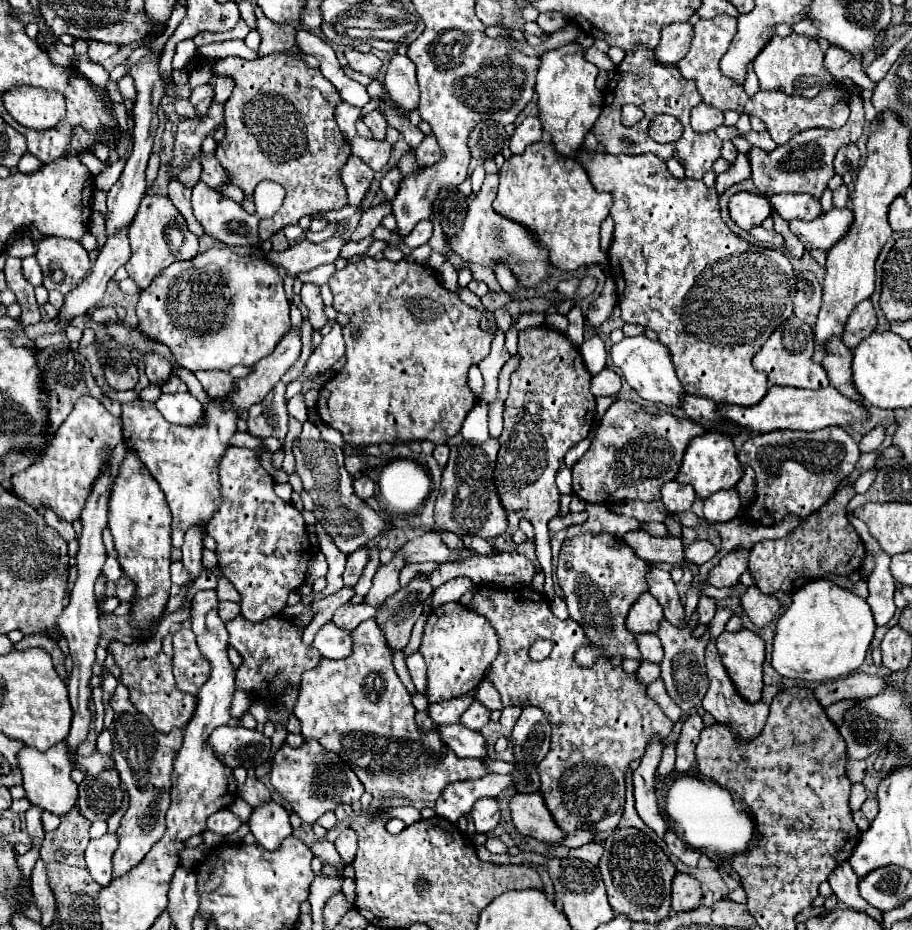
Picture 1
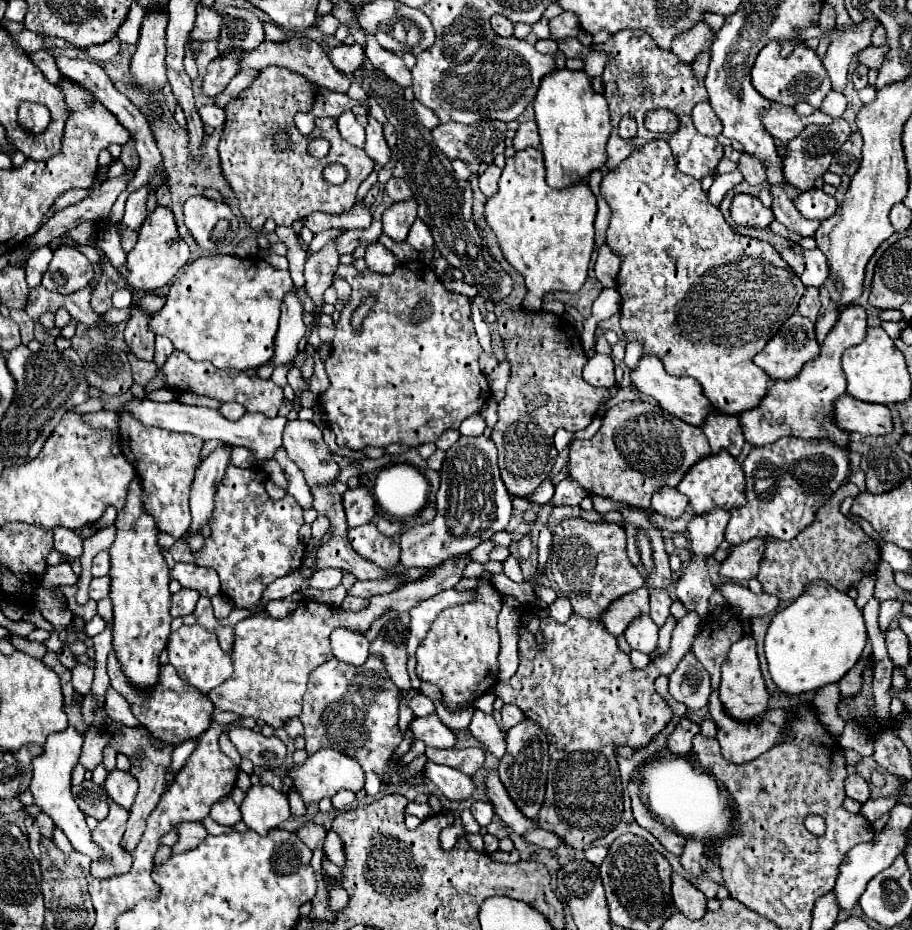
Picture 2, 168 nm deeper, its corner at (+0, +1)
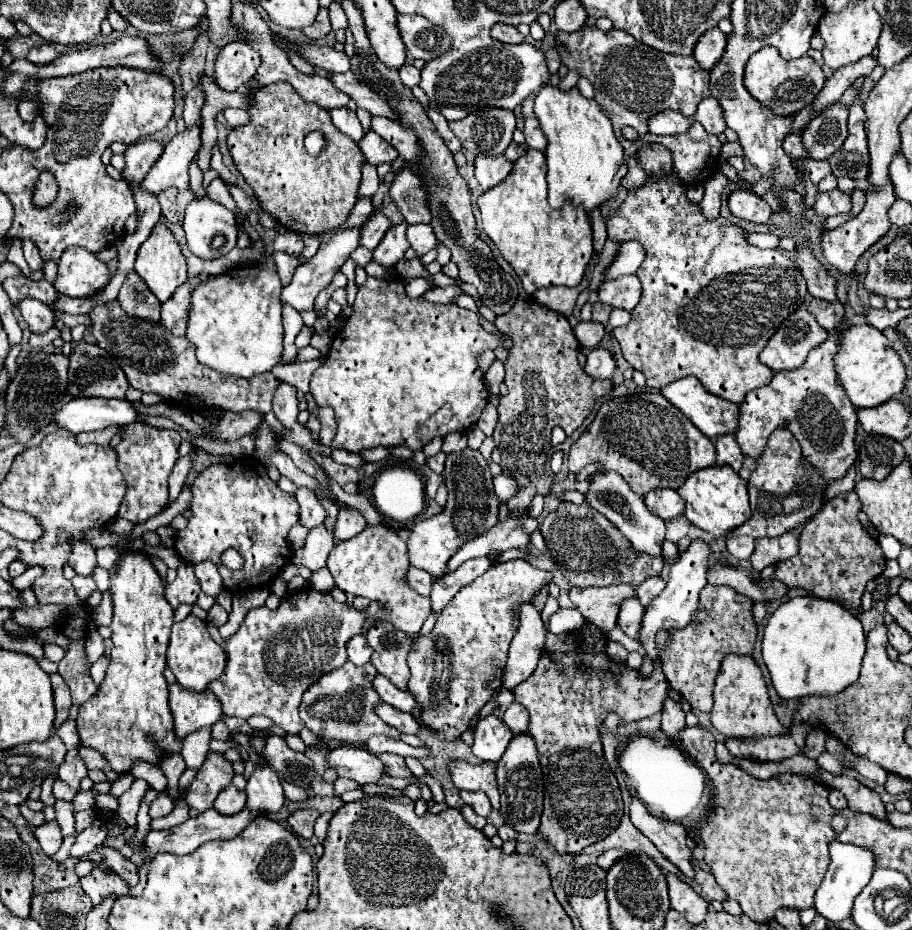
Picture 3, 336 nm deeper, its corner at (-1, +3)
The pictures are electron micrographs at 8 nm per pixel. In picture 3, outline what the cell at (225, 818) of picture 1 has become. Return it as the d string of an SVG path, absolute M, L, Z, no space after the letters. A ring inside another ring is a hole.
M227 786L225 790L219 792L213 808L225 816L241 812L245 808L245 792L237 790L235 786Z

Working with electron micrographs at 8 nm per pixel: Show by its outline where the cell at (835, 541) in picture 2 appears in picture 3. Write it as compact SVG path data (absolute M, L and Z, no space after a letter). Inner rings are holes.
M855 492L839 494L837 498L827 500L817 516L805 524L799 536L799 554L779 562L775 578L789 588L801 588L811 596L835 600L845 608L861 606L865 584L879 578L885 570L885 556L877 540L857 520L859 512L861 500Z

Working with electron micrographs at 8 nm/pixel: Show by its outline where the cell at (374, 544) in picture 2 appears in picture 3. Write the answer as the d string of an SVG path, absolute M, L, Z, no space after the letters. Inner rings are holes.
M379 524L373 528L367 526L355 538L337 542L327 558L327 568L341 592L353 594L353 596L365 596L369 600L380 602L383 610L377 614L377 620L397 624L397 626L401 624L399 630L405 633L418 633L431 612L430 597L409 592L409 584L405 582L405 576L409 570L407 544L385 524ZM409 604L415 604L415 606L409 606Z

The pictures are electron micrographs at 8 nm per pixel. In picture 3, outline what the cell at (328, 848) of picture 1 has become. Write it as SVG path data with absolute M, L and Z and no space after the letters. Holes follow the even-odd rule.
M297 810L287 818L287 822L299 836L311 838L313 836L313 824L315 824L317 816L319 816L317 810Z

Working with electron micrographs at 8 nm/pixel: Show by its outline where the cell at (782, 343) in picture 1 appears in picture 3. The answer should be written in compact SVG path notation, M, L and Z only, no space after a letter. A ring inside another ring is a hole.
M805 308L795 310L767 342L759 360L773 372L799 368L807 354L827 340L827 330Z

